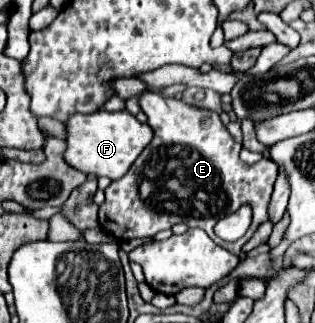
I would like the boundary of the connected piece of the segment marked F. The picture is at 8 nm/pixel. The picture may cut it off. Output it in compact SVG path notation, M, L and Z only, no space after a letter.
M97 110L93 114L73 114L65 122L67 130L67 150L63 154L65 162L75 170L85 174L93 174L97 178L107 176L109 180L123 178L141 150L153 140L153 132L147 124L141 124L127 110L121 112L105 112Z

